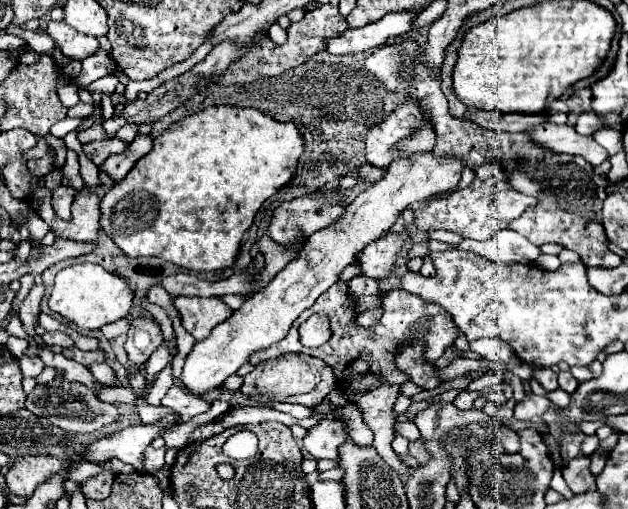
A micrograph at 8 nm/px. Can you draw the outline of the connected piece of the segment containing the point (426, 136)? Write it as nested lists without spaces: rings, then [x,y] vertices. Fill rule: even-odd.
[[[424,118],[424,126],[420,130],[416,130],[414,136],[402,140],[402,144],[398,146],[402,150],[402,156],[408,158],[416,152],[426,152],[426,150],[432,150],[434,148],[434,142],[436,142],[436,136],[434,136],[434,130],[430,126],[430,122]]]

